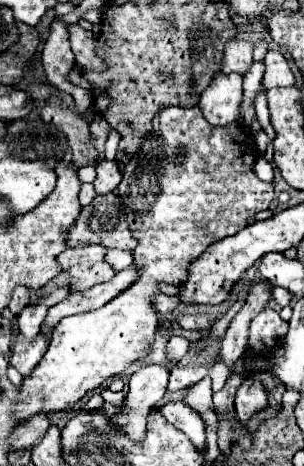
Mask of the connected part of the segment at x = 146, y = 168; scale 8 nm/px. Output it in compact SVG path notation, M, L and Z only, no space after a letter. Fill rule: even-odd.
M198 105L160 107L154 117L156 119L152 119L152 133L142 139L142 147L124 165L122 181L114 191L124 203L128 229L138 241L136 249L132 251L132 265L136 267L138 279L100 309L74 315L72 319L62 319L56 325L46 355L38 363L34 375L26 377L20 385L20 405L16 407L18 421L26 421L40 411L52 413L70 409L72 403L86 395L86 391L100 387L106 379L124 373L130 363L142 359L154 343L158 331L160 313L156 311L152 299L160 293L160 285L184 285L188 281L190 265L194 259L198 259L212 243L242 231L248 225L248 219L258 211L266 211L270 207L270 201L274 199L274 185L262 183L254 173L254 163L258 159L254 135L238 121L216 129L204 119ZM178 153L184 155L182 161L178 161Z

